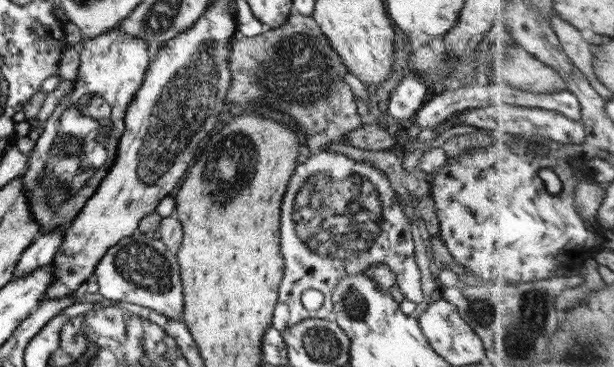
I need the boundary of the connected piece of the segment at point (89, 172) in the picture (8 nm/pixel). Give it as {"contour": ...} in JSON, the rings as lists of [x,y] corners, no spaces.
{"contour":[[[118,28],[109,30],[91,40],[78,44],[79,67],[72,89],[41,126],[41,133],[33,149],[26,155],[27,167],[18,180],[28,203],[28,212],[41,226],[40,232],[51,232],[55,226],[67,225],[73,220],[85,202],[94,194],[101,179],[114,162],[119,140],[123,135],[123,115],[134,95],[140,90],[147,67],[147,44],[137,36],[129,36]]]}

